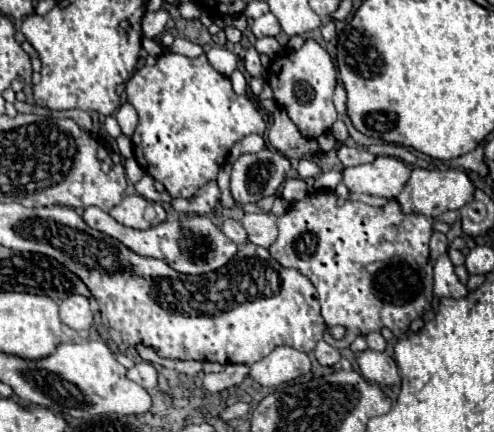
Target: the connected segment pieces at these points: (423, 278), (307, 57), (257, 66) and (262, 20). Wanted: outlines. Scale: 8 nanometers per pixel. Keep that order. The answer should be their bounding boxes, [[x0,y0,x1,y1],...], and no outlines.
[[268,192,434,350],[266,38,338,138],[244,48,266,78],[252,12,280,38]]

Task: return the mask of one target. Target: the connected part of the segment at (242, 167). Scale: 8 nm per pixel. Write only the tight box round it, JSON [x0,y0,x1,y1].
[230,146,290,204]

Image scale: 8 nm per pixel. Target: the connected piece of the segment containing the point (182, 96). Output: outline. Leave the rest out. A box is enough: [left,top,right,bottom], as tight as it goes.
[126,52,266,198]

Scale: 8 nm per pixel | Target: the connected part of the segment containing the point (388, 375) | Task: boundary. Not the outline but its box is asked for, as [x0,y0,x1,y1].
[358,350,402,388]

